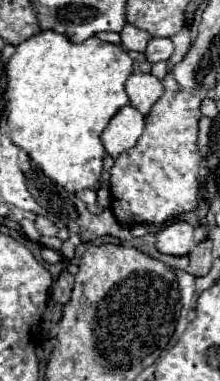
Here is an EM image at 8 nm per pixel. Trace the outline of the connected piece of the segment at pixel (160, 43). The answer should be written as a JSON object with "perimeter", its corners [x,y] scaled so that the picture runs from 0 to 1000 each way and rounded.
{"perimeter":[[[686,100],[659,131],[659,147],[686,168],[759,163],[777,142],[786,142],[786,110],[768,100]]]}

